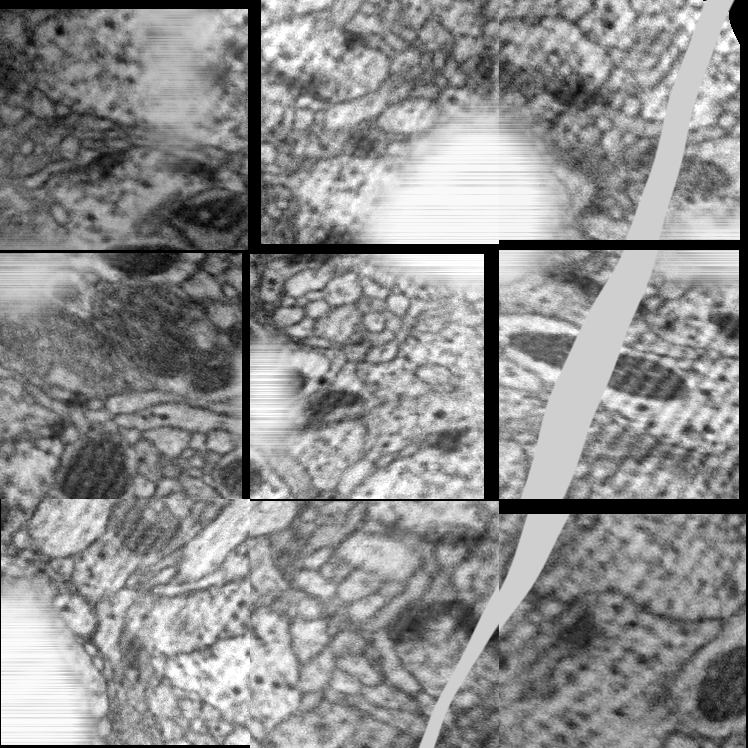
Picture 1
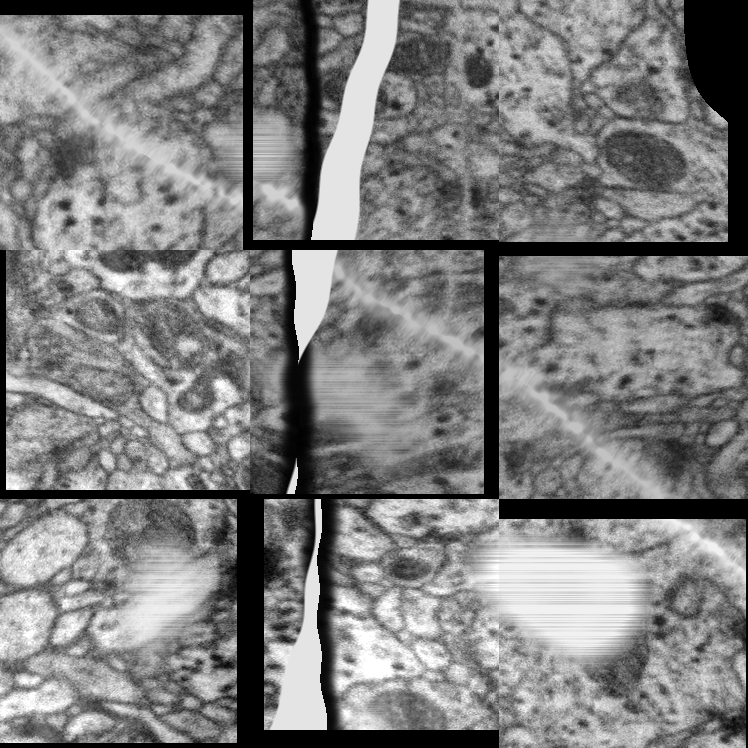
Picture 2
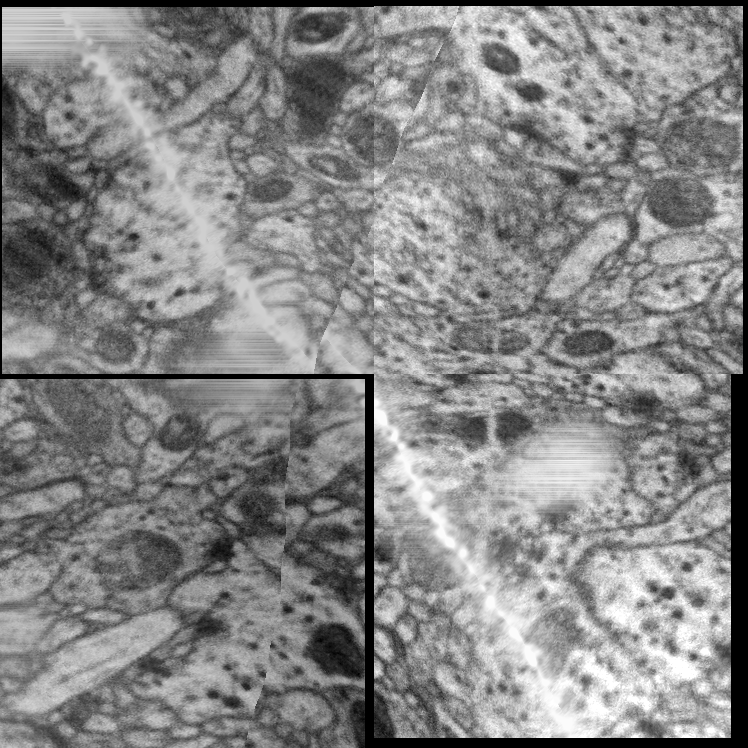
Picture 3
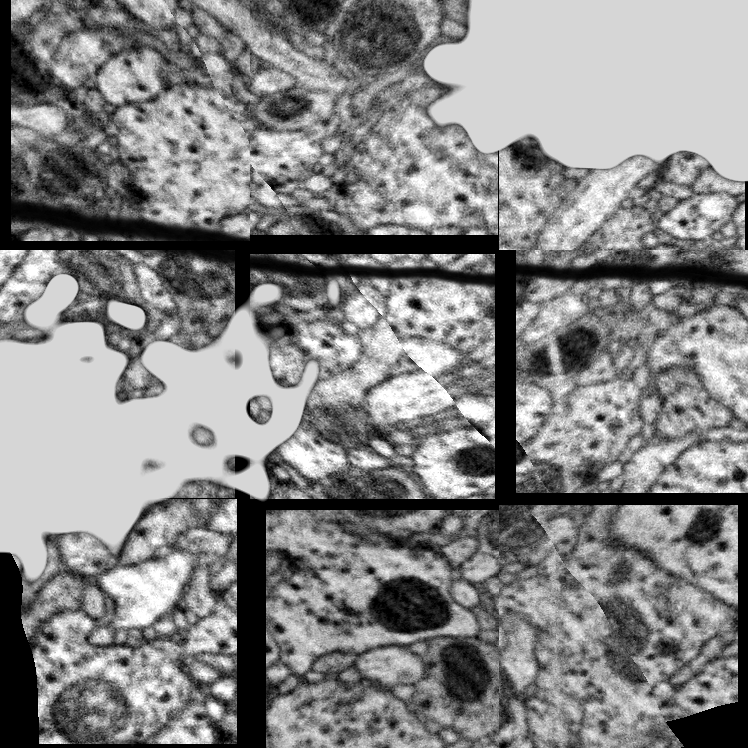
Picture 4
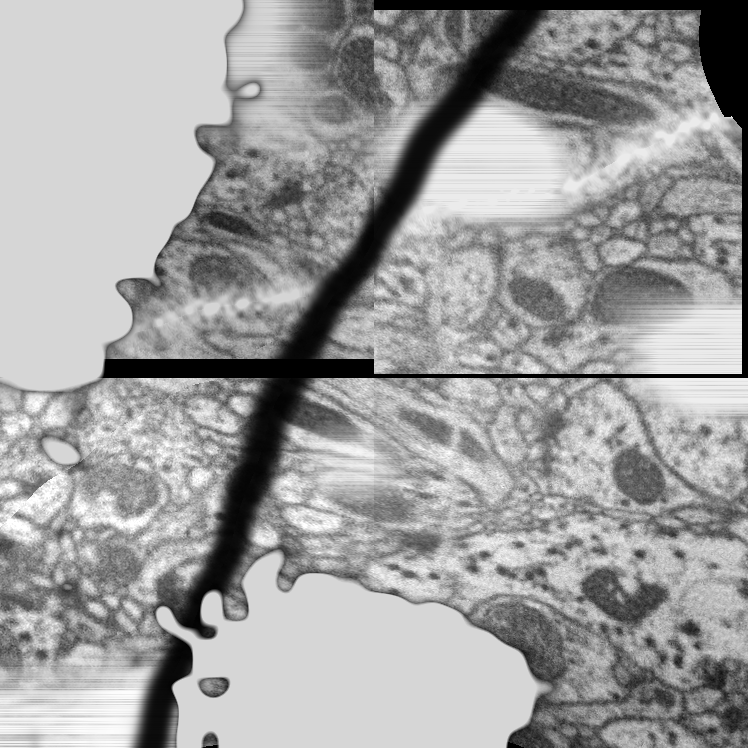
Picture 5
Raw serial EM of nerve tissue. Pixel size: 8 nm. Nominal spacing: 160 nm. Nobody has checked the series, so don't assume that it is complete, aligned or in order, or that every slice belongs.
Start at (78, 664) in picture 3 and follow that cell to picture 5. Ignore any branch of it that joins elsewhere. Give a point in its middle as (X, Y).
(16, 530)

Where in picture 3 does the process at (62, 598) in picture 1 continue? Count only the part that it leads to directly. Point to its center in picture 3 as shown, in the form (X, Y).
(66, 630)

